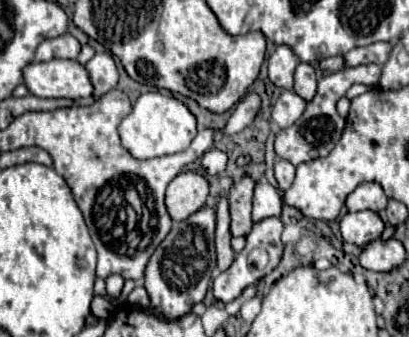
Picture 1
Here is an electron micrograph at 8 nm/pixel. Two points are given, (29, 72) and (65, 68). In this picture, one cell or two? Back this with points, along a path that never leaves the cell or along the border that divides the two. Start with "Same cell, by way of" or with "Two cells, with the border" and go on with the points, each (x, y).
Same cell, by way of (58, 66)

